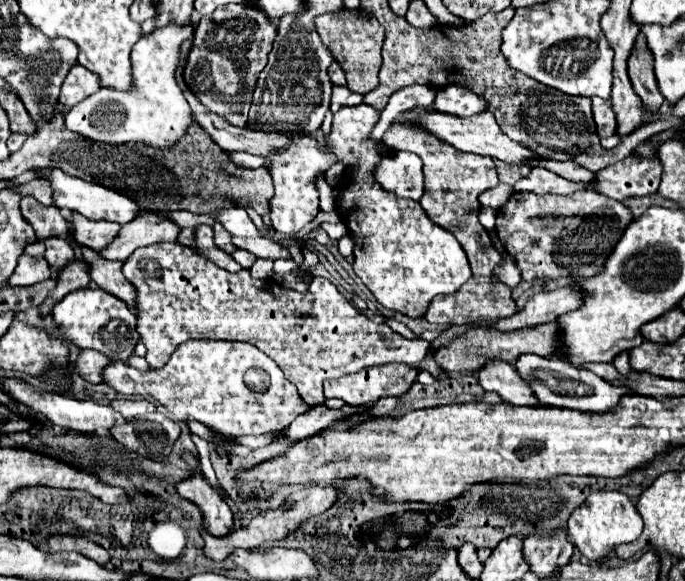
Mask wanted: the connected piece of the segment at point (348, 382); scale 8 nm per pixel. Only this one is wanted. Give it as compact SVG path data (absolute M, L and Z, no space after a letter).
M374 365L348 377L326 381L324 395L328 399L338 397L348 405L368 405L380 397L404 395L416 381L416 375L418 369L410 365Z

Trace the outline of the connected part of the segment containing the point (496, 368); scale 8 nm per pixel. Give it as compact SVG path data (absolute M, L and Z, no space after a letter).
M504 361L488 363L476 375L486 391L498 393L510 405L520 405L520 407L542 405L536 393L532 393L532 387L528 387L528 383L524 383L522 377L518 377L516 367L510 363Z

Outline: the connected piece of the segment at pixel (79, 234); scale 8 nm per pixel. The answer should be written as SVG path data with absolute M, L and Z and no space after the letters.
M74 213L70 219L70 237L78 245L86 245L100 251L104 249L104 245L108 245L108 241L112 241L112 237L116 237L120 227L122 225L116 225L110 221L90 221Z

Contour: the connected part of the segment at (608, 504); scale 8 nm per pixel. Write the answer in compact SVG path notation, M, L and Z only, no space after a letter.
M592 491L584 505L574 509L568 519L568 539L580 549L582 557L598 561L606 557L616 545L632 543L642 533L642 517L626 493L620 491Z

